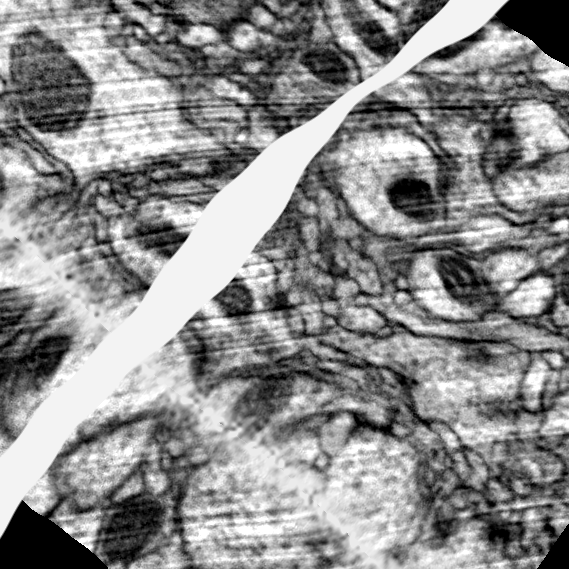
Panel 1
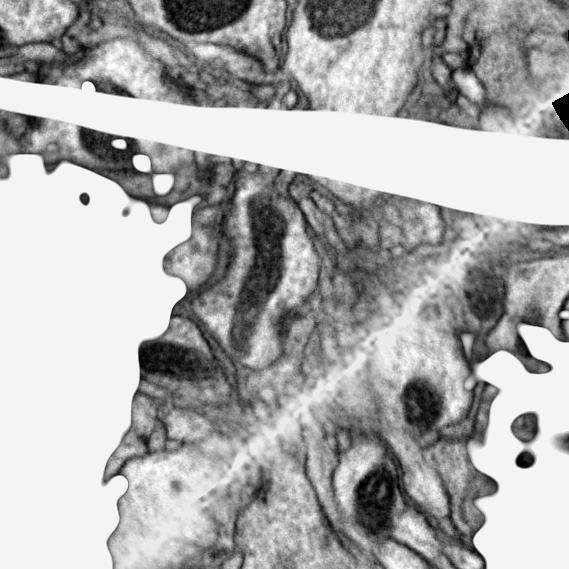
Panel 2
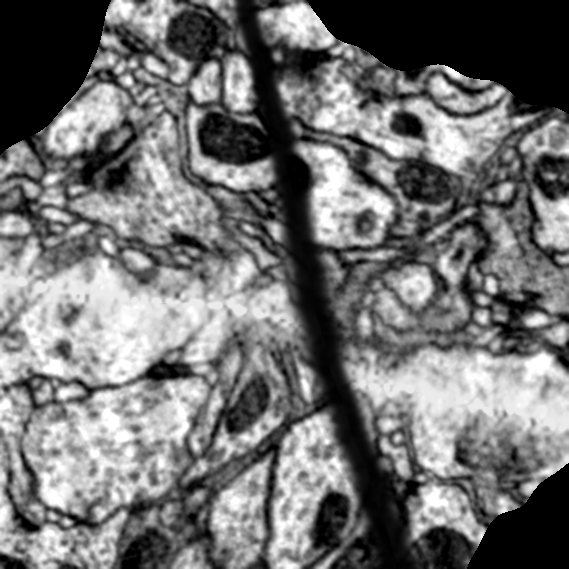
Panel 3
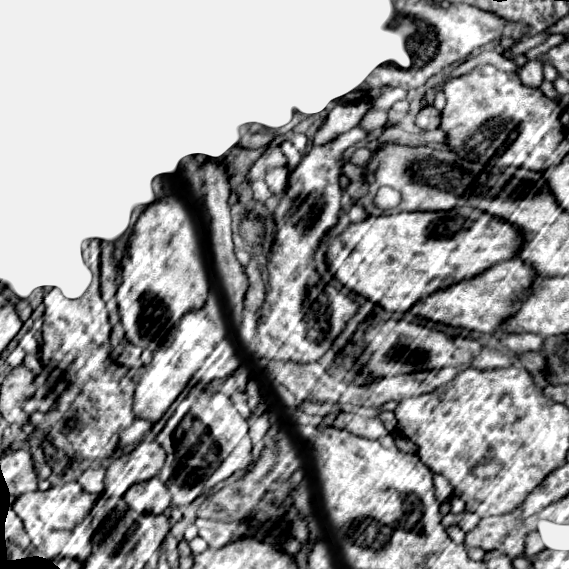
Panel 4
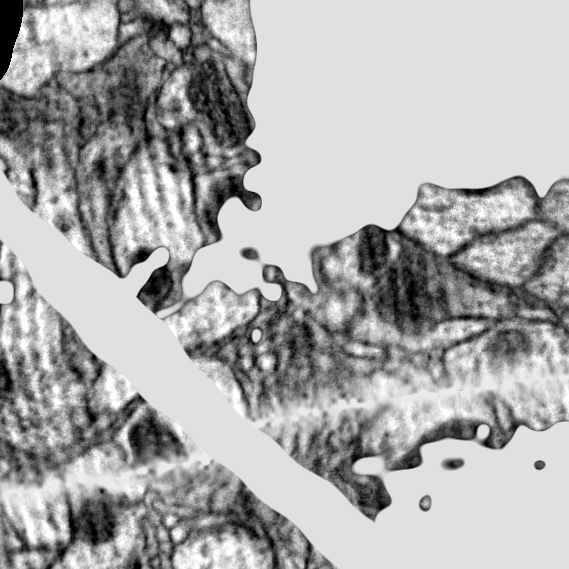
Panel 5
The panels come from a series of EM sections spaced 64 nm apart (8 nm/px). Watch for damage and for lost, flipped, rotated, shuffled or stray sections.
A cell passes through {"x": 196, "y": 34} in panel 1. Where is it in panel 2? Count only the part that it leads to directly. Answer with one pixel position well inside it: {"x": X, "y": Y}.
{"x": 468, "y": 86}

